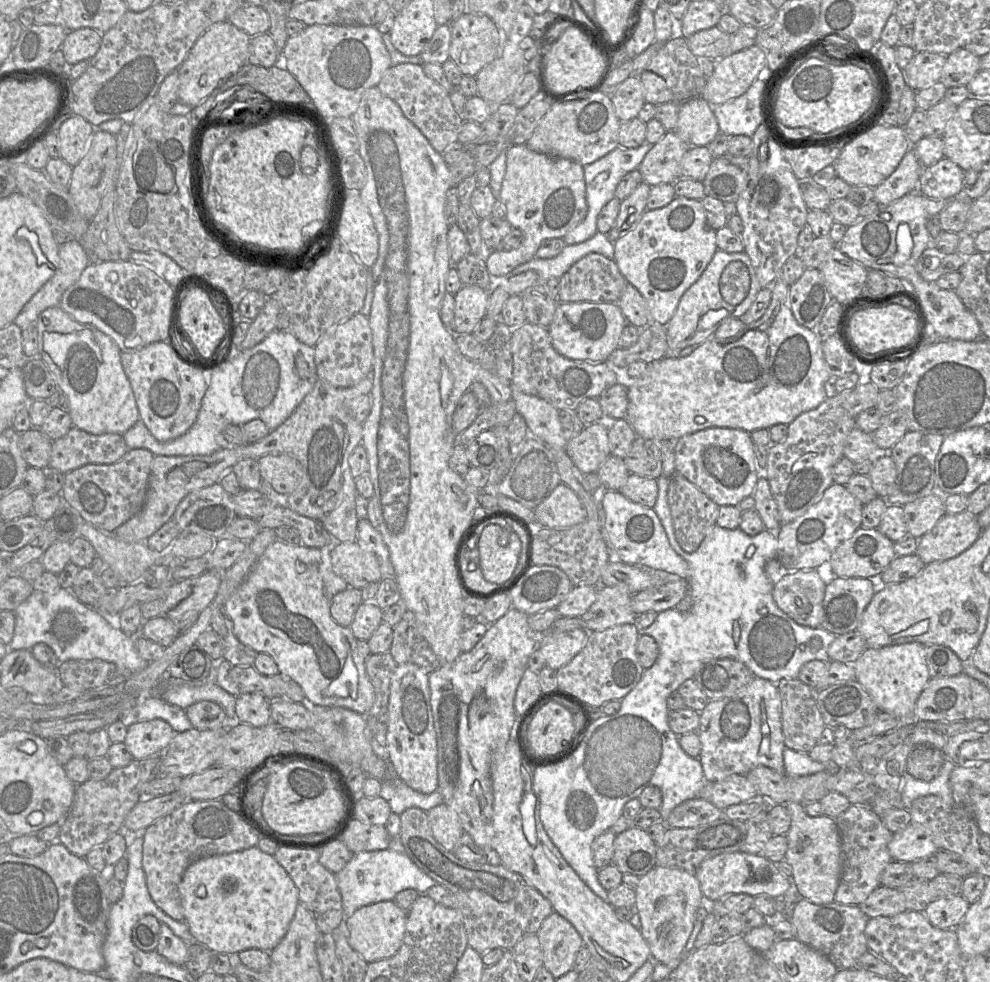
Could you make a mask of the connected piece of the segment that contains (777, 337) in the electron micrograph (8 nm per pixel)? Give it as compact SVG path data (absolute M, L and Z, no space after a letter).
M777 278L770 286L772 299L764 315L750 325L746 325L736 335L726 339L709 338L698 345L690 355L685 357L663 357L648 363L645 372L639 378L635 379L632 385L627 387L628 405L625 420L635 431L637 437L665 441L679 439L684 435L710 427L738 429L751 433L758 429L770 429L777 424L788 425L800 414L817 408L827 398L826 382L830 378L822 351L822 340L813 330L800 325L795 319L789 301L789 287L782 279Z

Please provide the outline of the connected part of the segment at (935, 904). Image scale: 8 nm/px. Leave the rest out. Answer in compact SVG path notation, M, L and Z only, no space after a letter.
M962 895L941 897L933 900L923 913L932 926L955 931L970 905Z

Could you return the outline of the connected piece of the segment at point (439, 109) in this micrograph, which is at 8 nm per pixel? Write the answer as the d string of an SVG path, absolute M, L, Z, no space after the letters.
M392 65L382 76L377 88L401 108L404 116L422 132L438 153L457 141L464 121L454 109L449 93L424 73L422 65Z

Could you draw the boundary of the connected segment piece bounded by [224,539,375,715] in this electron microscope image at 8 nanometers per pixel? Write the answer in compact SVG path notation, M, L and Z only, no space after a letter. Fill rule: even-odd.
M275 540L264 551L252 570L249 572L245 580L240 584L236 591L226 601L224 607L228 616L233 622L233 630L235 636L246 646L252 648L257 653L269 654L276 662L279 673L290 677L297 682L303 689L308 705L326 706L326 707L344 707L350 709L360 715L366 714L372 707L375 700L374 687L367 675L365 660L357 650L357 639L353 635L350 627L339 625L331 616L330 609L332 599L339 592L344 591L348 587L346 581L338 576L332 568L328 550L314 547L306 547L304 545L291 545L281 540ZM297 562L306 565L306 570L298 572L296 569Z

